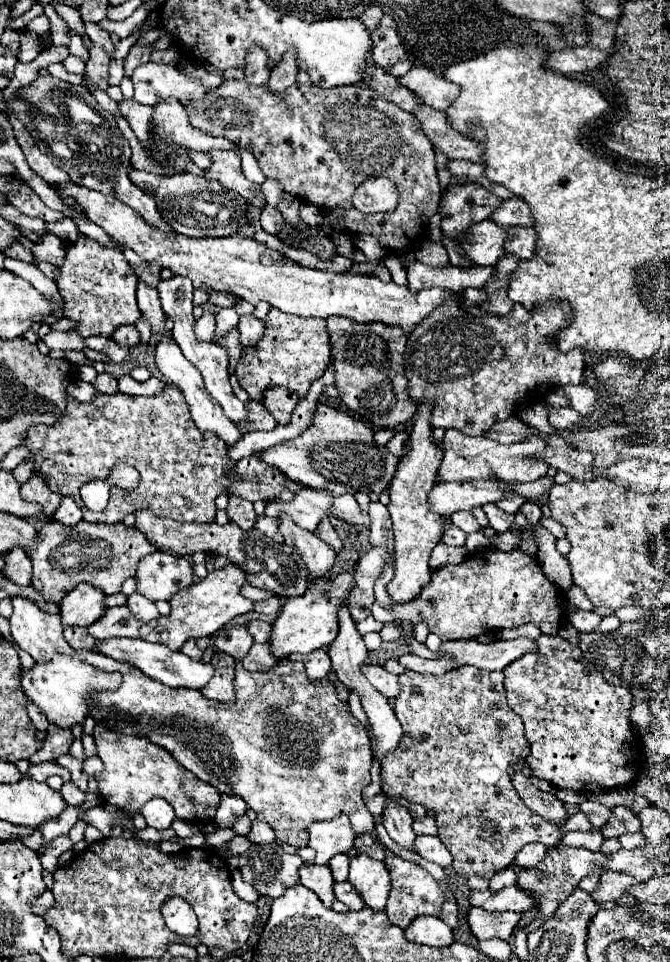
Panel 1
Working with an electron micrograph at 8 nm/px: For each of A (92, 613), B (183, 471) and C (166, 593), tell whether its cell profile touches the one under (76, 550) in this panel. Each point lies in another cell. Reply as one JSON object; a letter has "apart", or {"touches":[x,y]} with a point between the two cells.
{"A":{"touches":[87,583]},"B":{"touches":[101,522]},"C":{"touches":[141,560]}}

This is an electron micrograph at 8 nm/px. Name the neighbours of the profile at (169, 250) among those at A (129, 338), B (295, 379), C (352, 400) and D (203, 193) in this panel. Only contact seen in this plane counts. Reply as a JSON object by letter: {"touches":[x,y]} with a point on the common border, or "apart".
{"A":"apart","B":{"touches":[297,315]},"C":{"touches":[369,322]},"D":{"touches":[204,237]}}

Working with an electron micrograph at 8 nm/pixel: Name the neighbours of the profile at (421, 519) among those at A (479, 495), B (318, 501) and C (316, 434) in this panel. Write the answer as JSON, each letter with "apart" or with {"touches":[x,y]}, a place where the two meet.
{"A":{"touches":[430,507]},"B":"apart","C":{"touches":[394,472]}}

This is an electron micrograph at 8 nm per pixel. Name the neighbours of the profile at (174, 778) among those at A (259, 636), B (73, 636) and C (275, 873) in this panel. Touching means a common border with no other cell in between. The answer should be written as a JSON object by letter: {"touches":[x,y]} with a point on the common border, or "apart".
{"A":"apart","B":"apart","C":"apart"}

